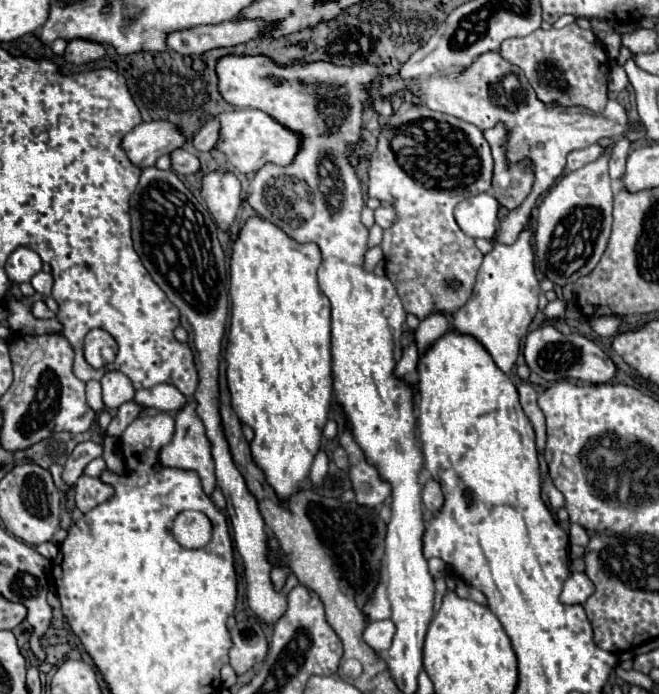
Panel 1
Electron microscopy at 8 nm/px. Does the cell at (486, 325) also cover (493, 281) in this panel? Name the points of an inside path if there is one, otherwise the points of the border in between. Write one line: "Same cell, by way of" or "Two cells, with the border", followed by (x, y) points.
Same cell, by way of (484, 303)

